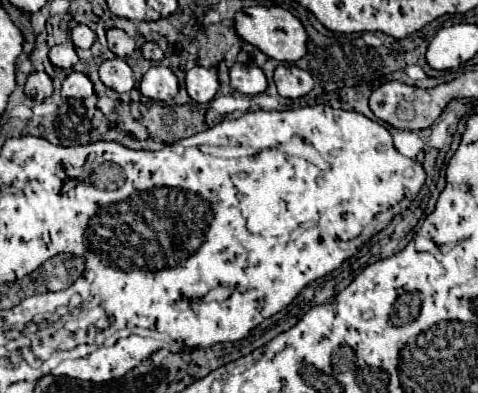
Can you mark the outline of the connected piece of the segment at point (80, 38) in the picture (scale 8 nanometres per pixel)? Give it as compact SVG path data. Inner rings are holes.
M79 24L71 30L71 40L77 48L91 48L93 42L95 42L95 32L91 28Z

